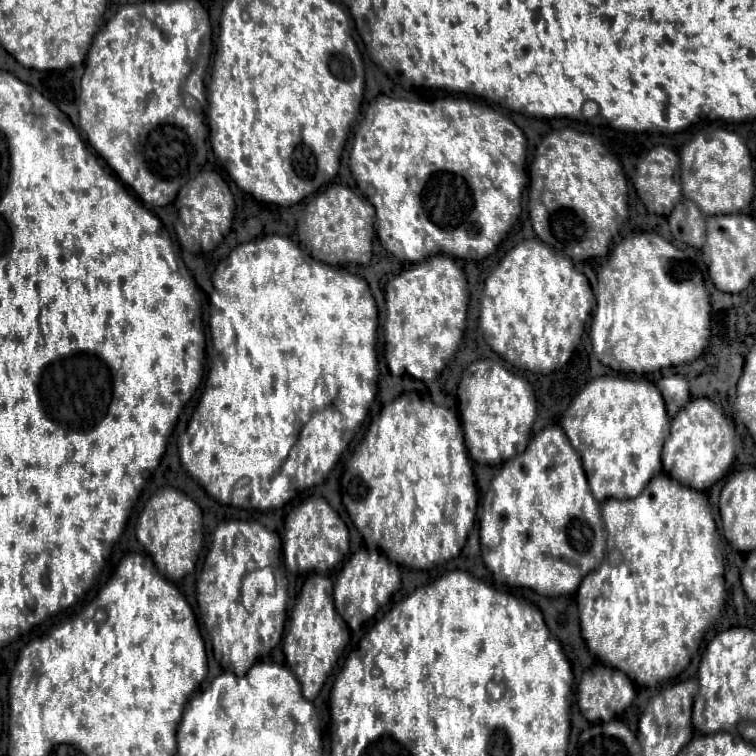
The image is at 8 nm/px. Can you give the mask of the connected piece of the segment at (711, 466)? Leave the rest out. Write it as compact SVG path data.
M709 398L691 400L671 420L671 434L665 440L661 454L663 472L675 478L677 482L683 482L685 486L691 486L695 490L707 490L725 476L725 472L735 460L733 436L735 436L733 422L725 418L723 410L715 402L711 402Z

